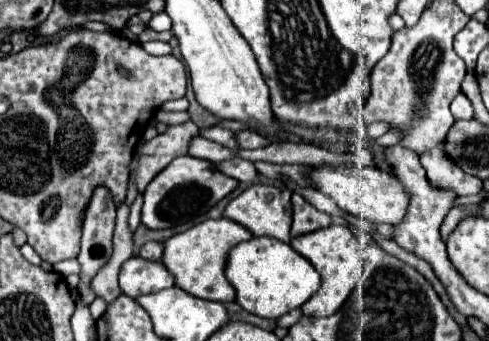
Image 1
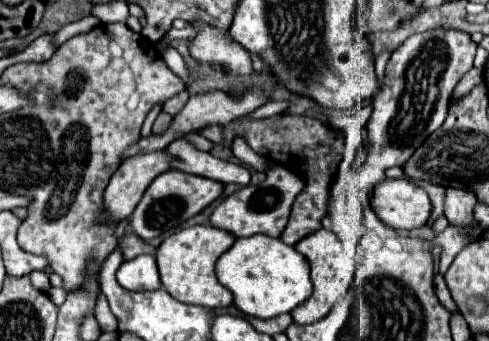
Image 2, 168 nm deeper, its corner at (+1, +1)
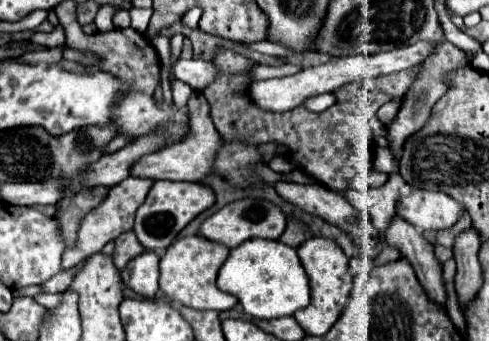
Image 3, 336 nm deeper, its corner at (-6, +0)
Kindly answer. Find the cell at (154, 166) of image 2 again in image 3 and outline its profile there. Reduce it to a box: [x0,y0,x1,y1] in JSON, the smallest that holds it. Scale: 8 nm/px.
[61,178,153,270]

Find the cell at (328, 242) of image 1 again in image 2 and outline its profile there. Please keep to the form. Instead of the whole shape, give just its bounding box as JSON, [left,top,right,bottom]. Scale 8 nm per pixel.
[292,229,352,325]

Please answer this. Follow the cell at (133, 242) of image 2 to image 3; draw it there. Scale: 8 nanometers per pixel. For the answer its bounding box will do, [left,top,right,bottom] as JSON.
[113,230,145,270]

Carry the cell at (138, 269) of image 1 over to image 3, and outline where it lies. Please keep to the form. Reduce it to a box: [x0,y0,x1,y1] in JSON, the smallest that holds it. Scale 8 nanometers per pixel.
[121,252,159,296]

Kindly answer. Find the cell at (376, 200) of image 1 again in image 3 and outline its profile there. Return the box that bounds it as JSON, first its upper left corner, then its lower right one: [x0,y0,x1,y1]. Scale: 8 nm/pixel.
[399,190,465,230]

